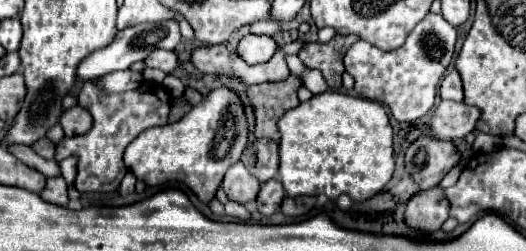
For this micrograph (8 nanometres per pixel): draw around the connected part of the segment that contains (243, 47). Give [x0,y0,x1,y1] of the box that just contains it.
[238,34,276,64]

